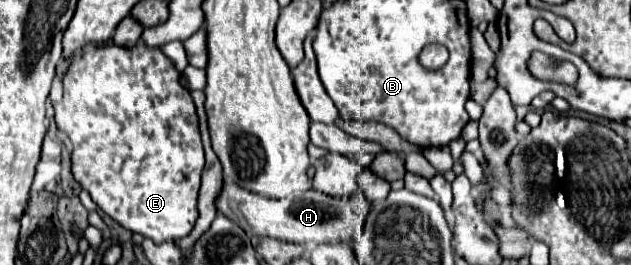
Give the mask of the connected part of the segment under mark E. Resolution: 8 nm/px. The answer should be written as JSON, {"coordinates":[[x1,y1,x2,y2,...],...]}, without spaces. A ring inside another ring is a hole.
{"coordinates":[[140,42,130,50,108,44,84,52,72,60,64,76,64,98,54,110,58,128,68,134,74,148,74,178,110,218,158,244,182,238,194,228,198,218,196,196,204,168,198,116,190,92,180,86,180,74,160,48,146,48]]}

